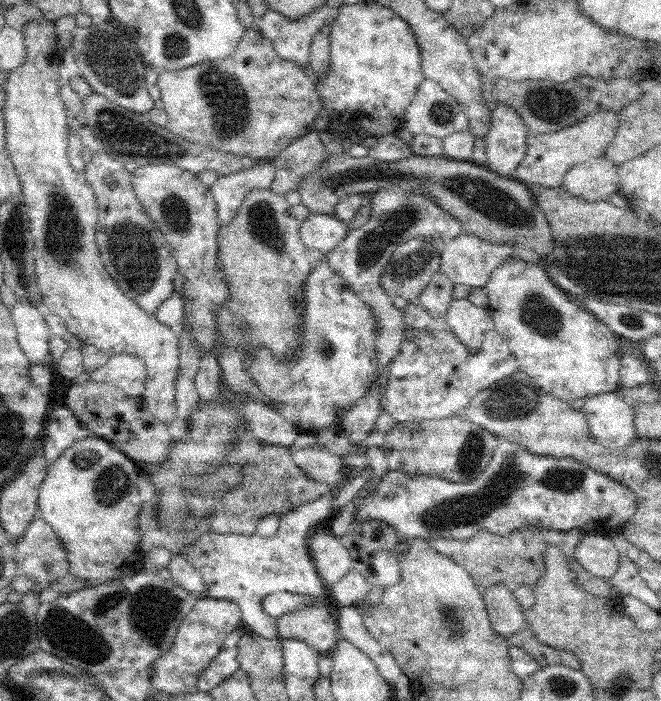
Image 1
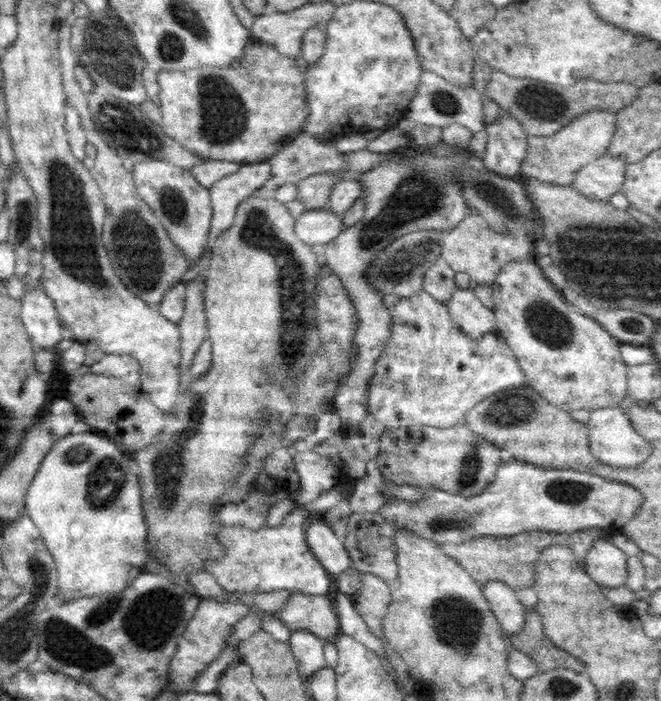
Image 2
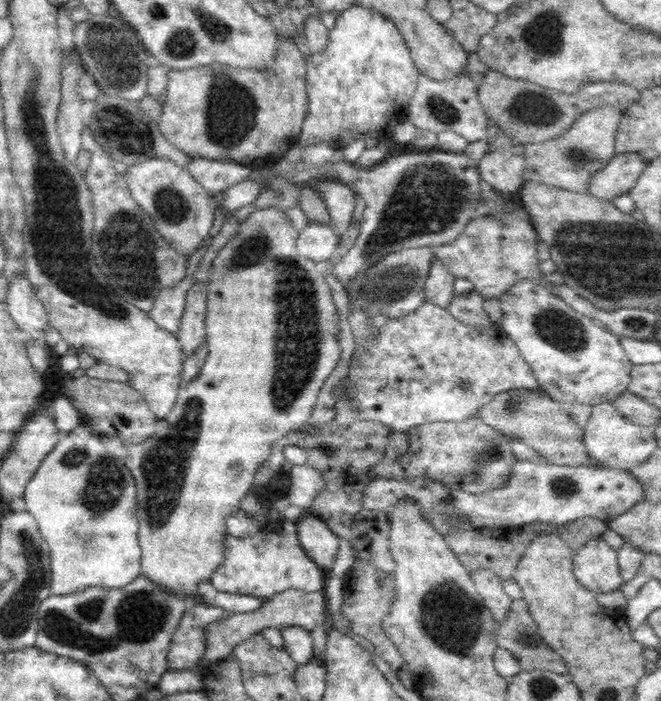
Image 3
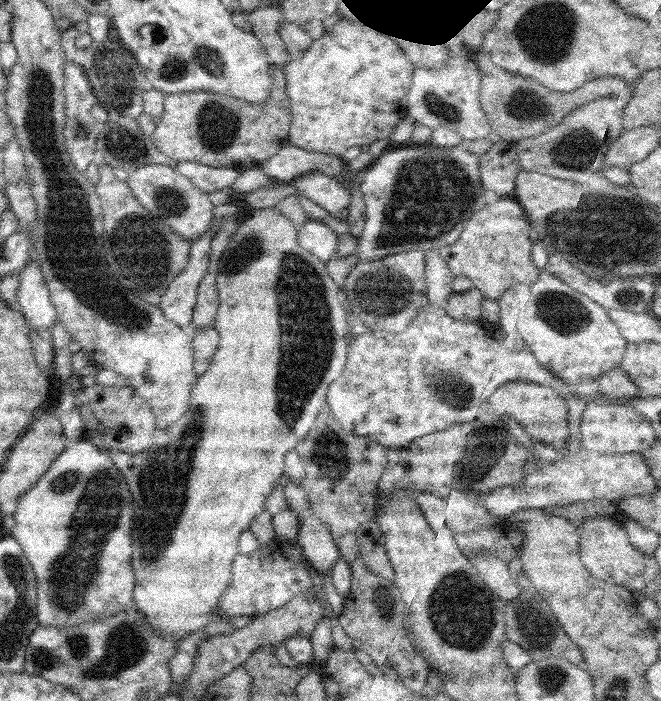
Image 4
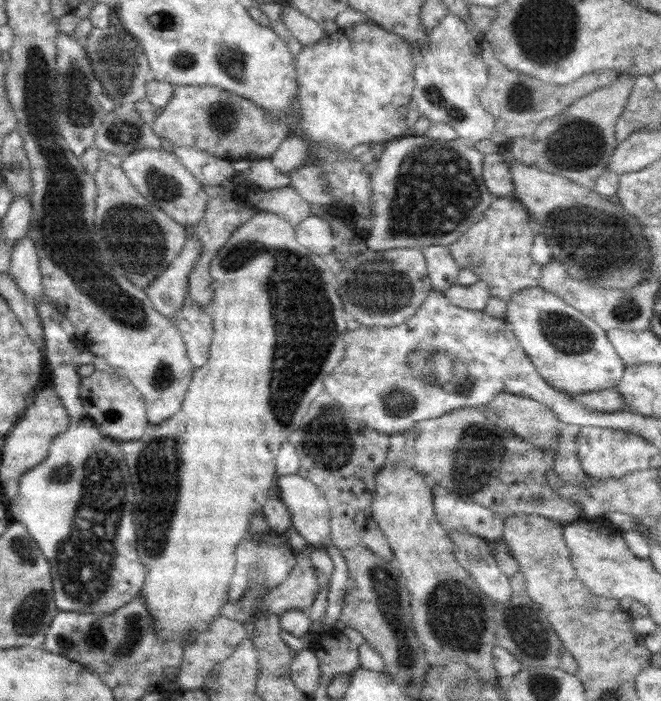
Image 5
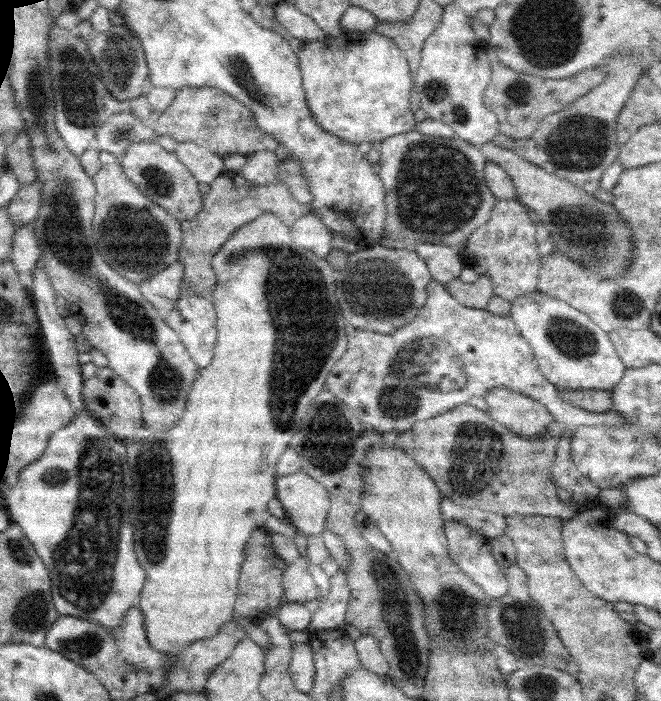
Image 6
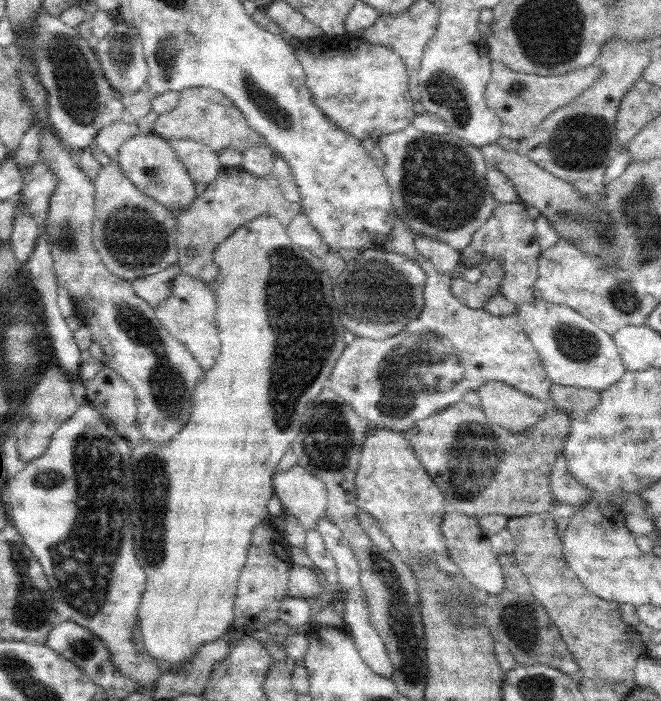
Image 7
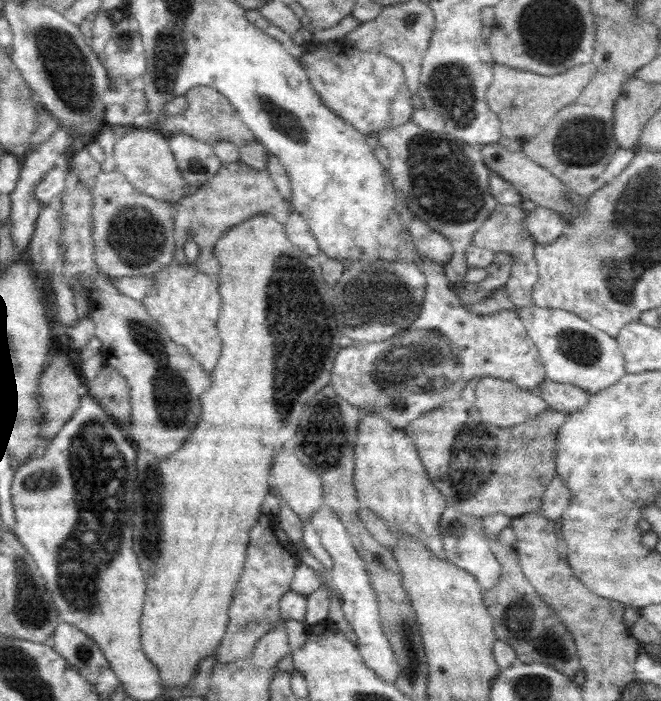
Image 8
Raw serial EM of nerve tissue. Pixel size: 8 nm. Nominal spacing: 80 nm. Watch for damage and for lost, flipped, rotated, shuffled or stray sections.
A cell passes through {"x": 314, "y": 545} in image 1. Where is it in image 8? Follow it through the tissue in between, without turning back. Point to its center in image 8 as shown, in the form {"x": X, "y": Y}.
{"x": 291, "y": 478}

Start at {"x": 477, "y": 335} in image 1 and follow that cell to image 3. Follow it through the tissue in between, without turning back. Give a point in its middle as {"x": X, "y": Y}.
{"x": 468, "y": 309}

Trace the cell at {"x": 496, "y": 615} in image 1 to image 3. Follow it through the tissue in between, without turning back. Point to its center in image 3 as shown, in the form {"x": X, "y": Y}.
{"x": 499, "y": 603}

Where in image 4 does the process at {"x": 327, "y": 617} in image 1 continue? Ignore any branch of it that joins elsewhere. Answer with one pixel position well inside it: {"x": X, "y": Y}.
{"x": 218, "y": 655}

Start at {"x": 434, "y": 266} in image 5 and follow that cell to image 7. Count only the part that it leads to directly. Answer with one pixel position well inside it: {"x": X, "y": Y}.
{"x": 445, "y": 258}

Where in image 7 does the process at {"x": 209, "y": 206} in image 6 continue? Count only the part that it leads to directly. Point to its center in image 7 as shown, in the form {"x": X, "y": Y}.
{"x": 235, "y": 197}

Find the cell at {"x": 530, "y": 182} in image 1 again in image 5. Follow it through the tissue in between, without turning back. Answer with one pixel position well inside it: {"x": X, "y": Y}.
{"x": 577, "y": 145}

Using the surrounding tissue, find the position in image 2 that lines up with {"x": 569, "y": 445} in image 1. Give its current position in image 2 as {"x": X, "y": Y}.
{"x": 574, "y": 454}

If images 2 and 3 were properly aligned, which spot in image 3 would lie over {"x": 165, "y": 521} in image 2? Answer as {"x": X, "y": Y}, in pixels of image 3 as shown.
{"x": 161, "y": 522}

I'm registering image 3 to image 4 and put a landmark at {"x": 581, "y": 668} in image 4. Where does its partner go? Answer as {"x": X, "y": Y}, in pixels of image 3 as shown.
{"x": 567, "y": 680}

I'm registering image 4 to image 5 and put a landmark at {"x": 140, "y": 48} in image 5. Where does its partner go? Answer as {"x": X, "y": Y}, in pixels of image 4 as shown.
{"x": 136, "y": 61}

